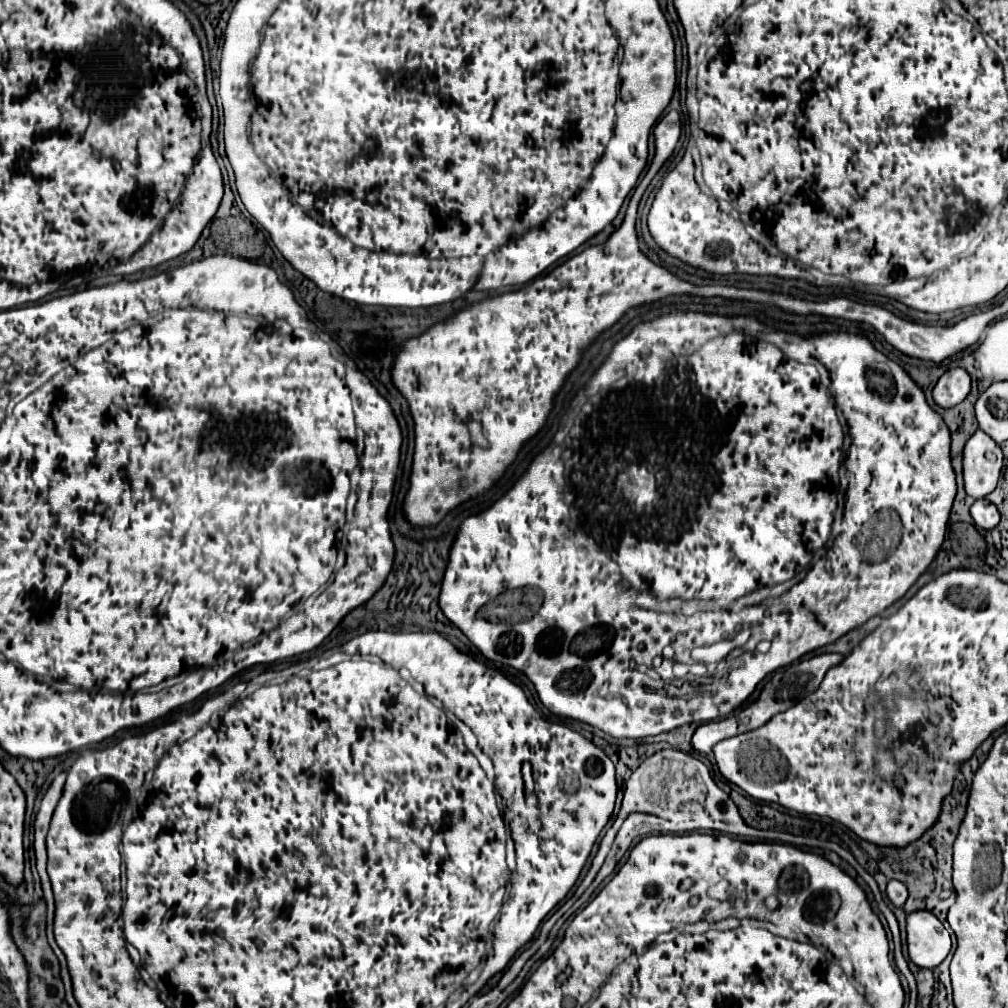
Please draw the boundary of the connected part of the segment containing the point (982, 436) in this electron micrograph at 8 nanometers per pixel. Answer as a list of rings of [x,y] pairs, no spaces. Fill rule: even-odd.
[[[976,431],[964,445],[964,487],[974,499],[996,489],[1002,471],[1002,449],[984,431]]]

